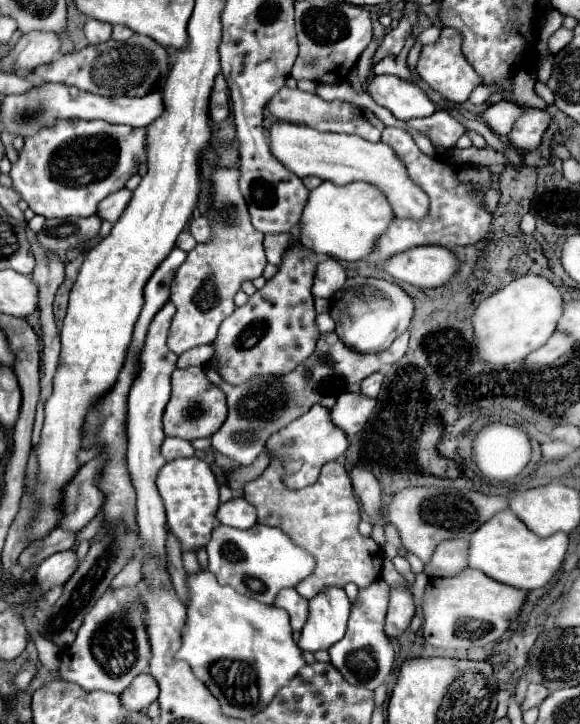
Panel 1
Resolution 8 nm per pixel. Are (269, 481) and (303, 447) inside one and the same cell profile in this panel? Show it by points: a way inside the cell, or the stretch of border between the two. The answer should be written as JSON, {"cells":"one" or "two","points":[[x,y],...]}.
{"cells":"two","points":[[272,458],[291,459],[291,461],[296,462],[297,464]]}

